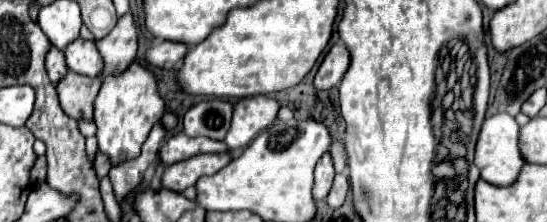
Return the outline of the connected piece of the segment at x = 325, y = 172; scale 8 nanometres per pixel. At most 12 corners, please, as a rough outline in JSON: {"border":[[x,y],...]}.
{"border":[[329,152],[315,166],[313,198],[325,200],[333,184]]}

